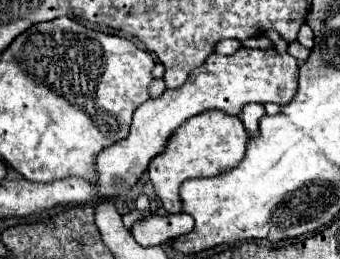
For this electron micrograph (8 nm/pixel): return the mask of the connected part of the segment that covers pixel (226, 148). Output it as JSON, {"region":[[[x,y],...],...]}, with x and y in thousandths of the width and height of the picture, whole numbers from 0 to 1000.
{"region":[[[615,425],[609,440],[556,456],[538,486],[526,486],[526,502],[515,502],[503,556],[491,556],[491,579],[479,579],[479,595],[468,595],[468,610],[456,610],[432,649],[462,757],[479,780],[479,803],[491,819],[532,819],[526,718],[538,710],[538,695],[638,680],[691,649],[721,602],[721,564],[726,510],[703,448],[656,440],[650,425]]]}

